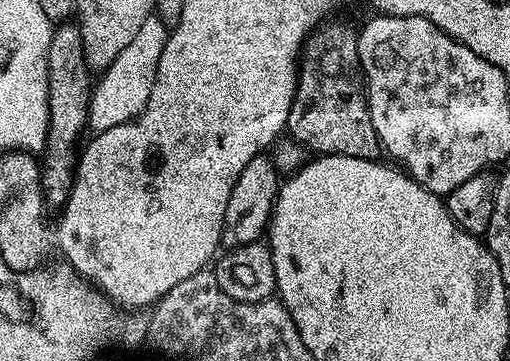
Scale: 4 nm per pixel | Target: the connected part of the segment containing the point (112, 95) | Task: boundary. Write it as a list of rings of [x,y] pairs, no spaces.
[[[158,17],[147,19],[145,25],[141,25],[141,33],[137,33],[137,37],[133,37],[133,41],[129,41],[129,45],[121,49],[117,61],[113,61],[113,65],[109,65],[98,76],[97,86],[91,96],[91,119],[94,120],[96,132],[113,129],[113,125],[132,122],[145,109],[149,93],[153,93],[157,61],[161,61],[161,49],[165,49],[168,34],[169,28]]]

